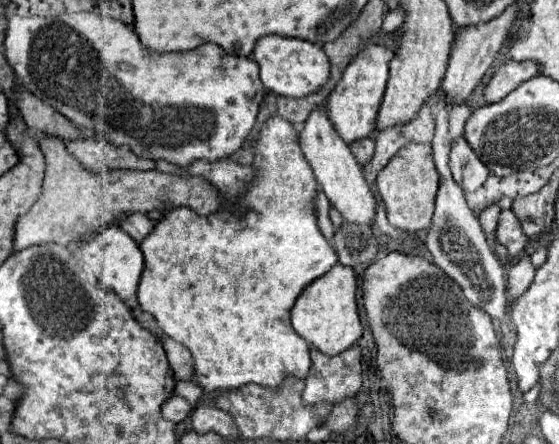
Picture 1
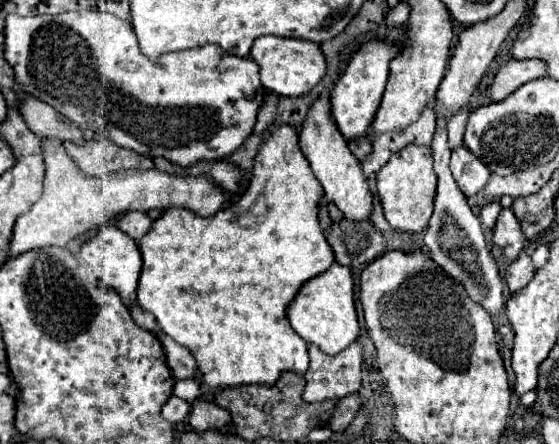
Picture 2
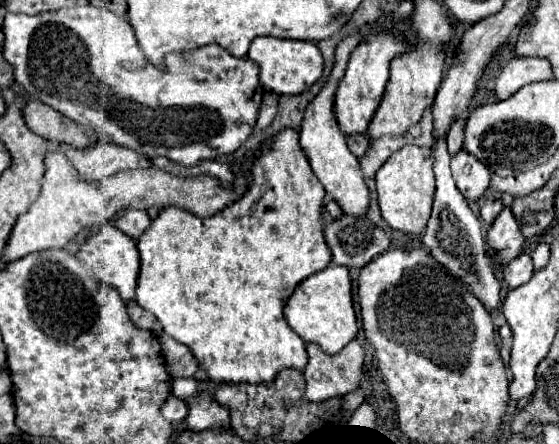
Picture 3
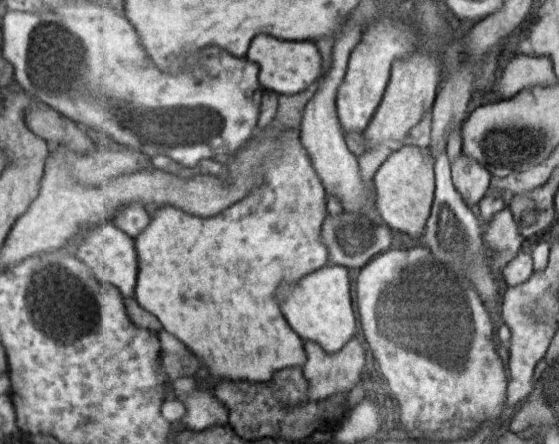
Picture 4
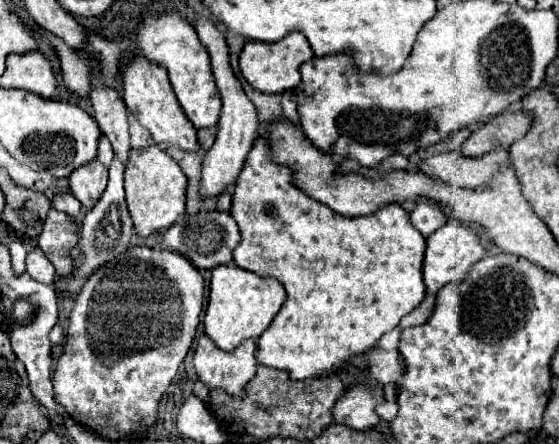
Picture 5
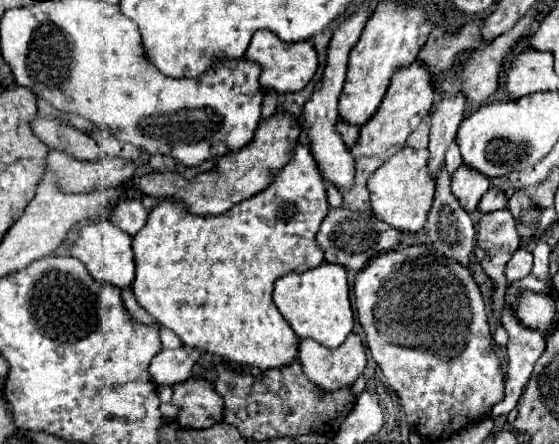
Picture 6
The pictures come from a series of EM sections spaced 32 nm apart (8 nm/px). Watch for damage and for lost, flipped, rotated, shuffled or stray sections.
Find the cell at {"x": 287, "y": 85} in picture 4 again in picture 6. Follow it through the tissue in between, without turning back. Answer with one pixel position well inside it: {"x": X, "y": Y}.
{"x": 286, "y": 67}

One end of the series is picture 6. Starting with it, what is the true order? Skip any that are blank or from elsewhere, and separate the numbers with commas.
6, 5, 4, 3, 2, 1

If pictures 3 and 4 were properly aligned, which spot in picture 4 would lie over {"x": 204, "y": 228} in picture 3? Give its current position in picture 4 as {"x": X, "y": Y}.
{"x": 204, "y": 228}

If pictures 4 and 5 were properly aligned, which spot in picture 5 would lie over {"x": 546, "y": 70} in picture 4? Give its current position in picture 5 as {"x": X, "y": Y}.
{"x": 12, "y": 70}

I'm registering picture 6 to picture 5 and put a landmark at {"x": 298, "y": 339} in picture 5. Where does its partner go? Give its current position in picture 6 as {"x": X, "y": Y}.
{"x": 260, "y": 339}

